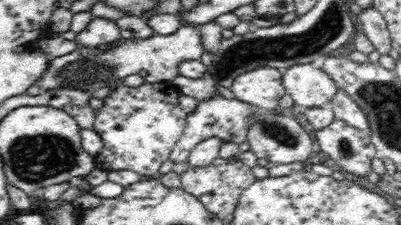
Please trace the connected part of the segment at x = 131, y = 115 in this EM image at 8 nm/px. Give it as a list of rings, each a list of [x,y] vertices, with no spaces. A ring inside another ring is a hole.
[[[144,81],[139,87],[117,83],[101,109],[95,110],[92,130],[102,138],[103,151],[96,157],[96,168],[102,171],[132,169],[140,175],[154,175],[164,161],[170,160],[172,149],[183,134],[187,114],[178,104],[180,93],[170,81]]]

